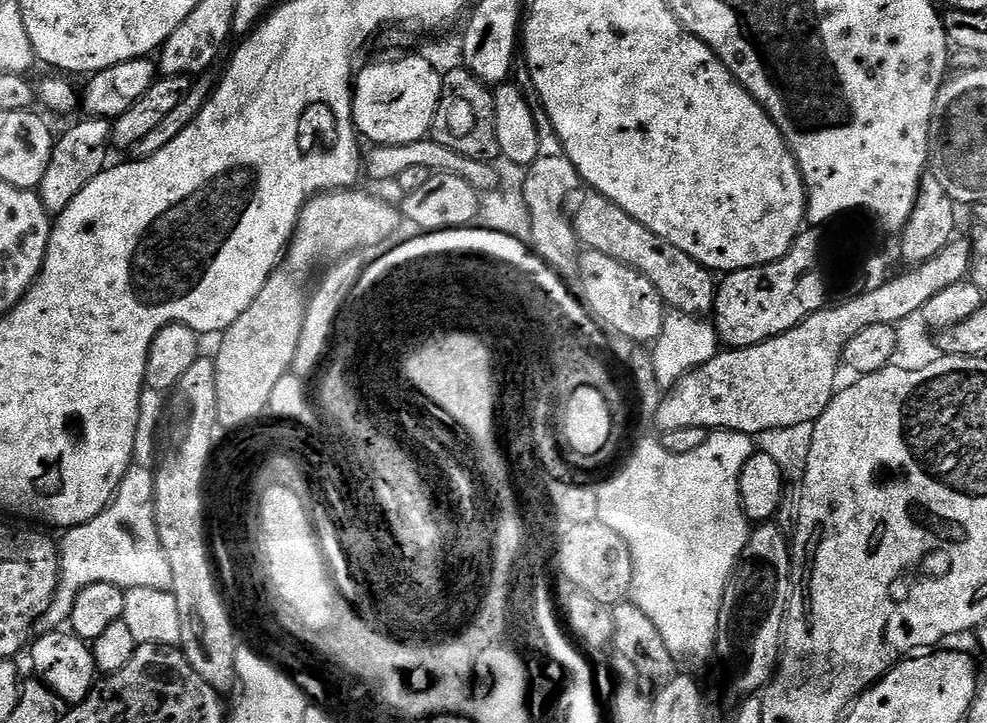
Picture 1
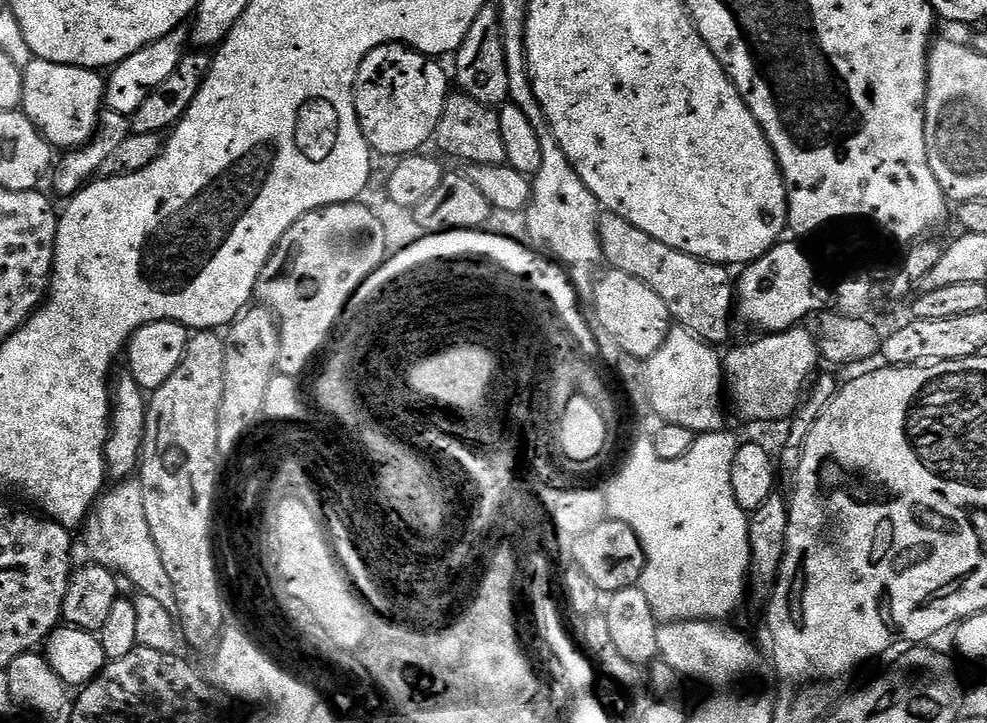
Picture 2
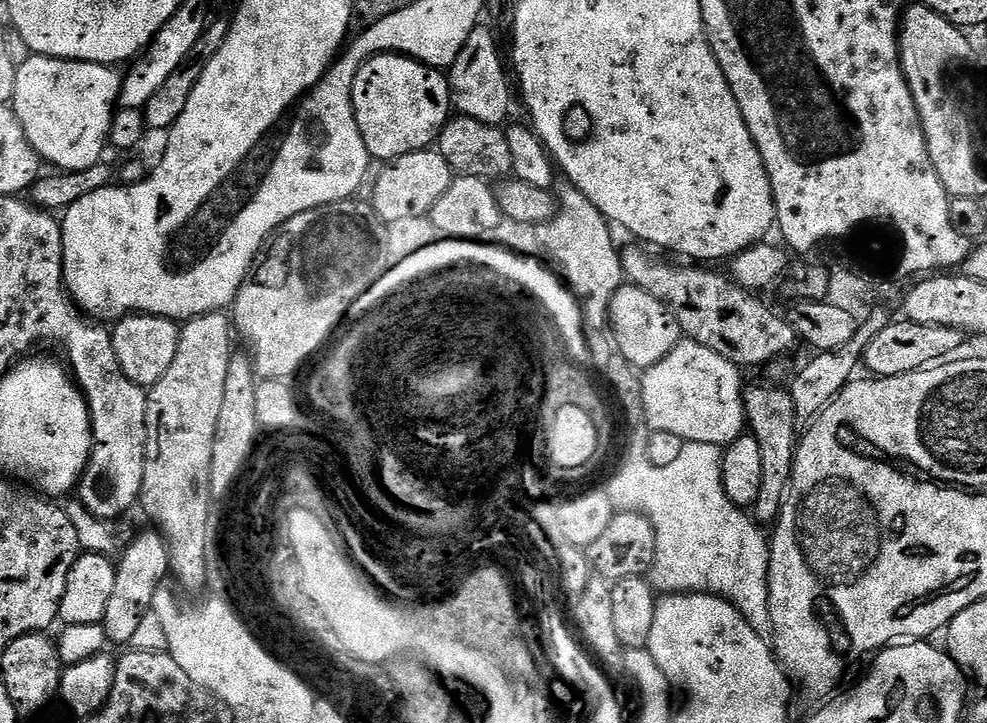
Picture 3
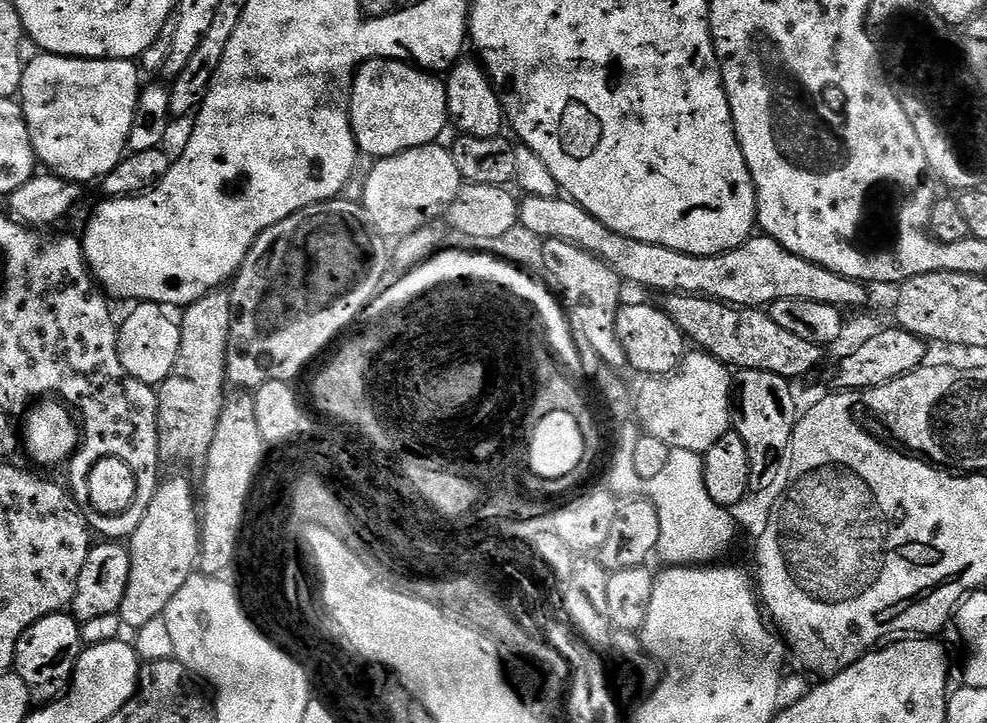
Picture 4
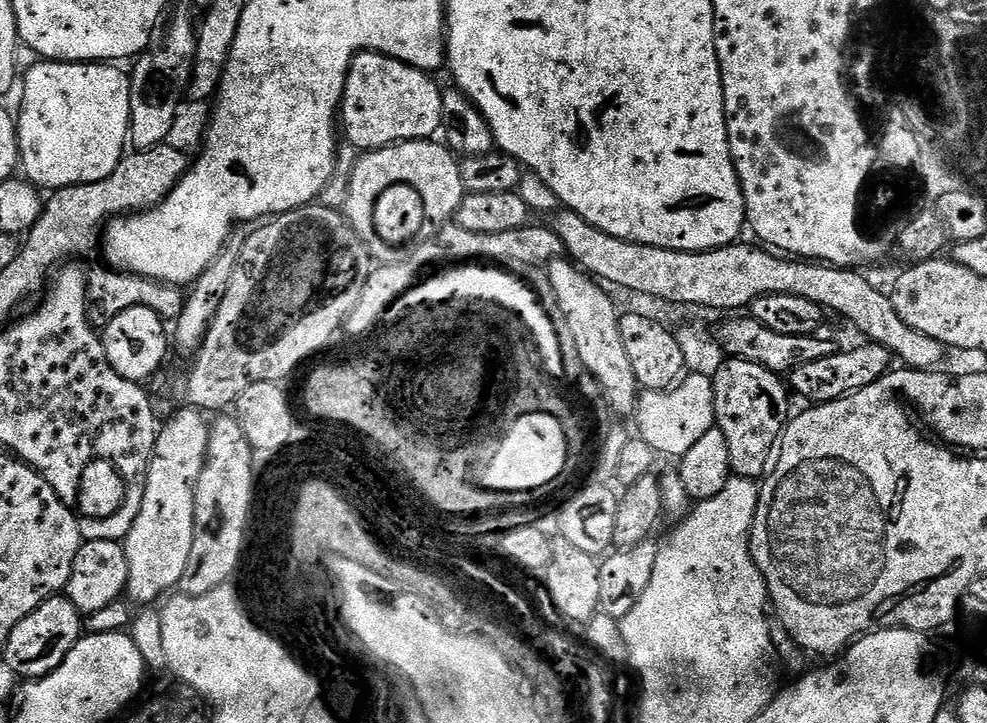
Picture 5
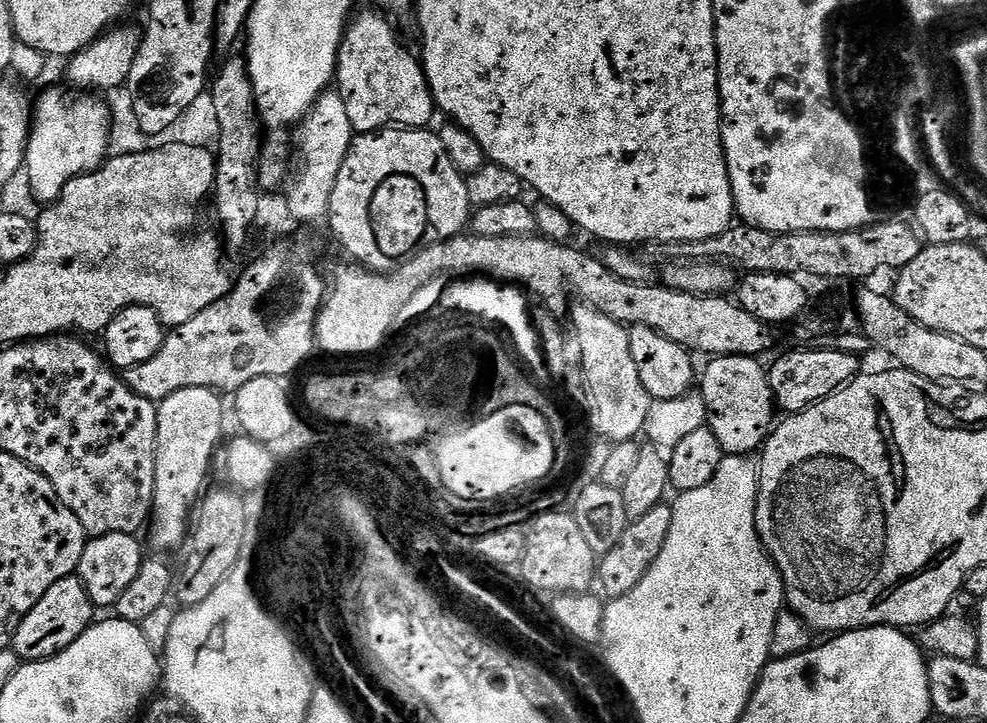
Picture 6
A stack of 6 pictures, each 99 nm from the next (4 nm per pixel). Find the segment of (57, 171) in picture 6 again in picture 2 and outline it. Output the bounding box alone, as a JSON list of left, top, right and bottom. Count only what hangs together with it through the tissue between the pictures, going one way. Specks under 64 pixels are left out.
[21,58,106,150]

